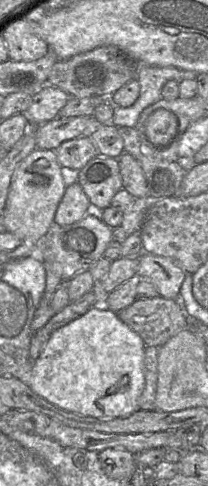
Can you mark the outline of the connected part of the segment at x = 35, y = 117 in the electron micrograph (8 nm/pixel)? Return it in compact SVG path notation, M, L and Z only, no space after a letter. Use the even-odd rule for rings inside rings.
M46 84L32 96L25 114L31 125L41 125L58 117L70 96L62 89Z

